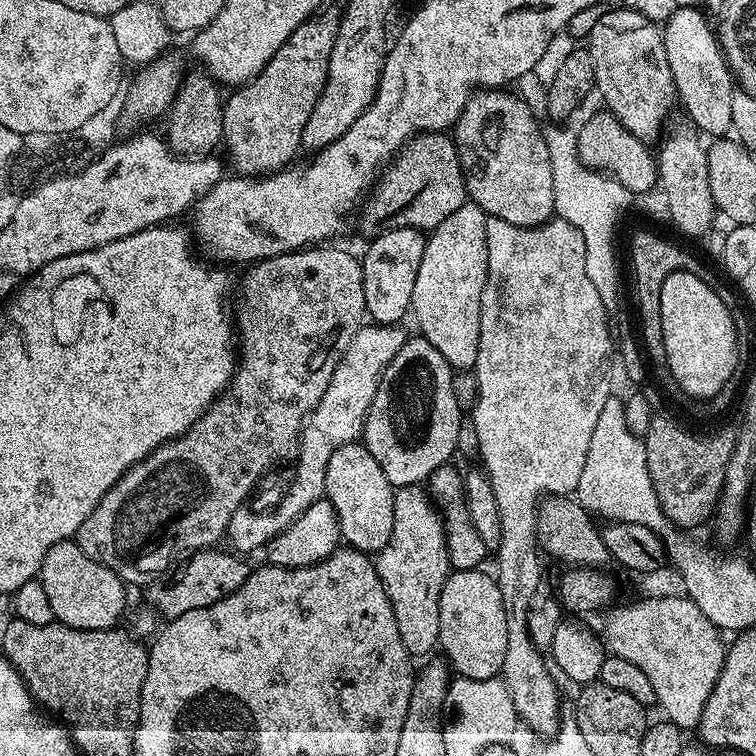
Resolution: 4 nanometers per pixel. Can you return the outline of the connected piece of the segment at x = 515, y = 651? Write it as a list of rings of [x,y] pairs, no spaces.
[[[491,218],[486,222],[486,284],[482,292],[481,334],[474,367],[476,401],[470,408],[470,420],[478,432],[478,456],[484,459],[482,468],[488,473],[490,486],[494,486],[498,518],[502,518],[500,546],[494,552],[494,577],[505,603],[508,633],[502,679],[510,690],[517,717],[523,723],[525,720],[529,730],[537,732],[540,738],[556,735],[562,711],[560,692],[556,689],[557,677],[545,653],[534,646],[528,633],[530,598],[542,588],[542,552],[536,538],[536,518],[540,514],[541,500],[550,496],[571,497],[575,493],[598,414],[614,392],[608,377],[608,367],[612,358],[614,360],[610,312],[604,309],[606,302],[598,294],[594,282],[586,278],[585,256],[582,234],[565,220],[553,218],[536,228],[510,226],[510,222]]]

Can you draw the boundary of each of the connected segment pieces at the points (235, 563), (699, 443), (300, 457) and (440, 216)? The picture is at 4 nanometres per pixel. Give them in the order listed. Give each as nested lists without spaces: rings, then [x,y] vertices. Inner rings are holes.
[[[220,550],[193,552],[171,573],[170,579],[173,580],[173,584],[157,582],[147,585],[148,600],[152,603],[150,608],[157,617],[170,621],[190,610],[202,610],[206,606],[214,606],[214,602],[222,602],[222,598],[234,594],[234,590],[238,590],[238,586],[246,582],[250,571],[250,564],[244,561],[247,559],[236,554],[227,556],[224,552],[216,551]]]
[[[653,415],[649,430],[642,437],[646,446],[646,466],[650,470],[650,482],[654,482],[654,494],[658,494],[658,502],[666,514],[668,521],[678,528],[696,530],[699,524],[713,519],[716,504],[720,501],[720,491],[726,478],[726,466],[730,462],[730,454],[734,454],[736,432],[724,428],[721,432],[691,432],[683,428],[676,420],[668,416]]]
[[[361,326],[356,331],[350,346],[346,346],[346,354],[342,354],[330,378],[330,386],[326,386],[326,394],[322,394],[322,402],[318,402],[318,406],[304,422],[298,451],[294,456],[296,473],[292,476],[288,493],[269,512],[251,512],[251,507],[245,506],[236,511],[234,518],[230,518],[226,540],[237,548],[233,548],[237,553],[248,554],[244,552],[252,552],[255,548],[263,549],[273,538],[295,523],[302,512],[313,506],[314,502],[325,499],[326,465],[330,458],[342,446],[355,444],[363,437],[364,423],[374,402],[374,394],[378,394],[382,374],[386,374],[386,366],[394,362],[394,354],[402,350],[406,339],[406,333],[400,326],[368,327]]]
[[[422,132],[400,149],[376,181],[362,208],[364,232],[372,238],[378,230],[389,228],[433,230],[465,201],[464,171],[456,153],[455,139],[444,132]]]

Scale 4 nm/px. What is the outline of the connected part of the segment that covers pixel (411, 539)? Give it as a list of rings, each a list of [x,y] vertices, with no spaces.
[[[407,484],[405,488],[396,488],[395,494],[394,530],[390,530],[390,542],[386,542],[374,563],[378,578],[386,590],[386,598],[390,598],[394,618],[398,622],[398,634],[402,634],[402,646],[406,646],[409,656],[413,658],[427,657],[427,652],[439,645],[439,595],[450,573],[444,518],[423,487]]]

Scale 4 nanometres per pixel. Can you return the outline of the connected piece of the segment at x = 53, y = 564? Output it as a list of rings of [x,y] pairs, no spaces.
[[[75,539],[63,540],[58,542],[58,546],[50,546],[50,550],[46,550],[46,558],[42,558],[38,579],[42,590],[46,590],[52,615],[59,623],[78,630],[102,630],[119,625],[120,615],[124,612],[124,581],[118,578],[118,574],[114,574],[114,570],[94,562],[94,558],[90,558],[76,545]]]

